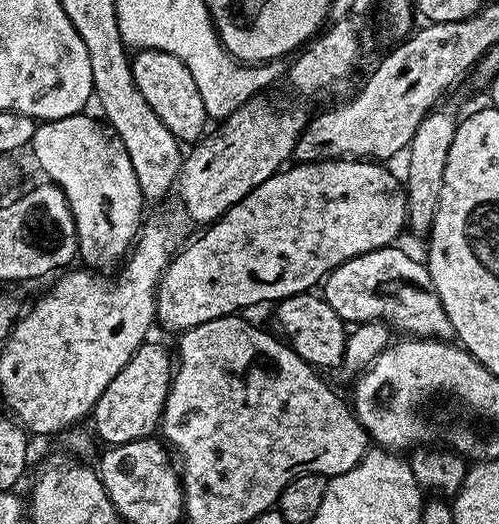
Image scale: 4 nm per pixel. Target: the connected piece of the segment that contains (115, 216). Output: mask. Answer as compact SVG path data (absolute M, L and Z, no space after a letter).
M82 112L77 115L71 115L69 118L48 120L38 123L29 148L30 151L33 150L33 154L40 168L48 175L46 177L62 189L66 196L66 200L69 202L71 213L74 216L76 251L80 261L86 267L93 270L109 270L107 268L113 265L113 267L116 267L130 253L135 240L138 239L138 234L143 224L143 218L141 218L141 216L143 214L143 207L145 207L145 201L141 194L141 186L137 180L137 174L134 173L133 162L130 161L128 151L125 148L125 144L121 142L120 136L117 135L109 124L102 122L101 120L99 122L87 115L88 114Z

